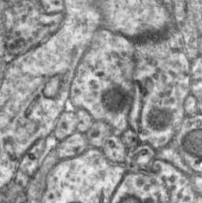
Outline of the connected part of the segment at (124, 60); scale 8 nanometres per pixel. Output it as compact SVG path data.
M100 27L76 68L68 99L70 108L86 110L93 120L108 123L120 136L129 127L134 69L135 41Z

